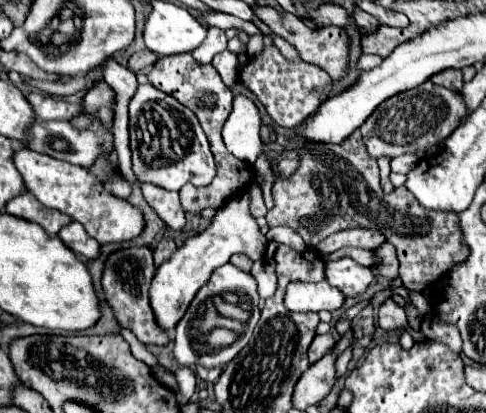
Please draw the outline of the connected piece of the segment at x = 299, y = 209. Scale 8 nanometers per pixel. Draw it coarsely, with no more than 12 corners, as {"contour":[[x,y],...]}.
{"contour":[[360,131],[306,145],[268,227],[382,229],[410,291],[470,253],[458,213],[382,191]]}

